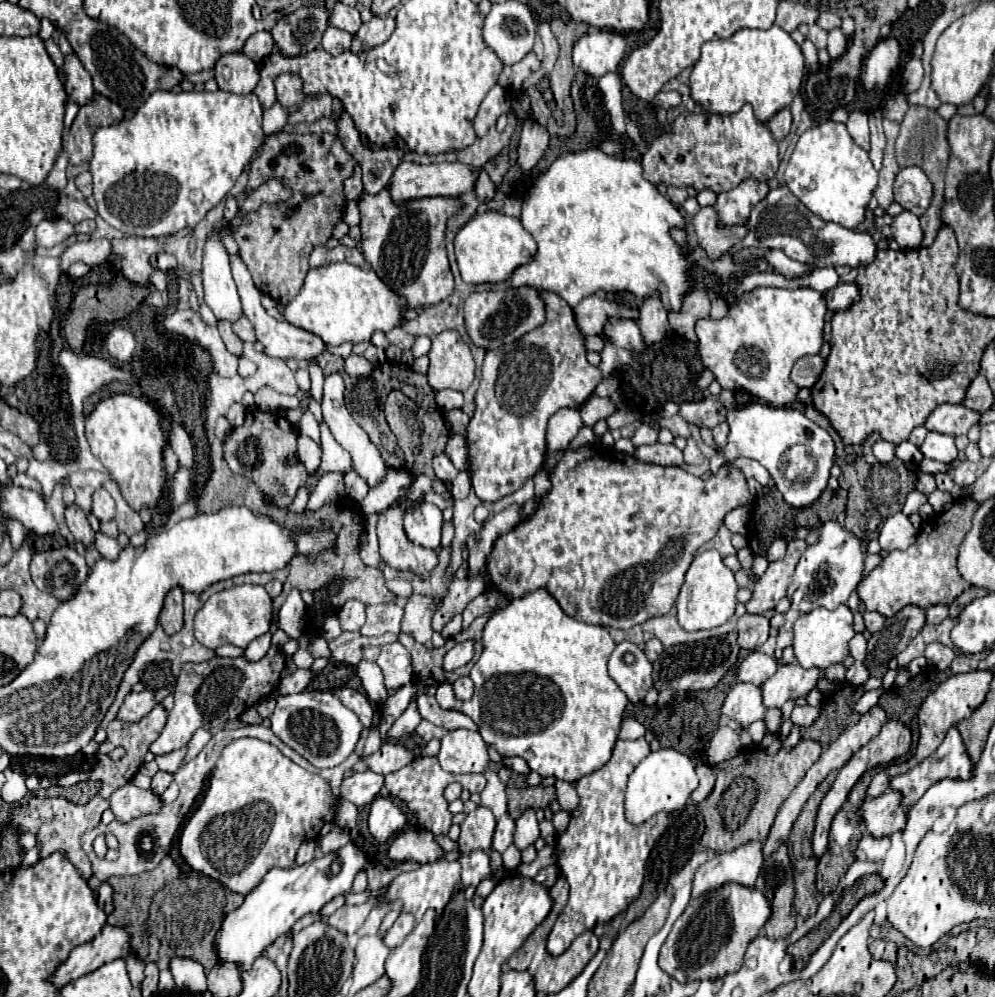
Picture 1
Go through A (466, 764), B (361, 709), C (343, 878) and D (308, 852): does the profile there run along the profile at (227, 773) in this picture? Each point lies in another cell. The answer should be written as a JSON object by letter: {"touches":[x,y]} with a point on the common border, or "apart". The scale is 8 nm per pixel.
{"A":"apart","B":"apart","C":{"touches":[266,873]},"D":{"touches":[300,846]}}

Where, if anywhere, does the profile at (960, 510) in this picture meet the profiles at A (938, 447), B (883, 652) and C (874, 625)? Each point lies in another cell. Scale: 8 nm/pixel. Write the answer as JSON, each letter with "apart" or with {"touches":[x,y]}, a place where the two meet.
{"A":"apart","B":{"touches":[907,605]},"C":{"touches":[877,612]}}

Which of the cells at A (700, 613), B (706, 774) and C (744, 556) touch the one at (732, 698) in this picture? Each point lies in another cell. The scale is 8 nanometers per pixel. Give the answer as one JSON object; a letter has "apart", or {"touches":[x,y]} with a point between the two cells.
{"A":"apart","B":"apart","C":"apart"}

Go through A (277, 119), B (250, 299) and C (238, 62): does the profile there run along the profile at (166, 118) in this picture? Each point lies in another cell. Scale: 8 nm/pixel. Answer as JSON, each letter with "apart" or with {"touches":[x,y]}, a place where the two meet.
{"A":{"touches":[261,124]},"B":"apart","C":{"touches":[235,93]}}

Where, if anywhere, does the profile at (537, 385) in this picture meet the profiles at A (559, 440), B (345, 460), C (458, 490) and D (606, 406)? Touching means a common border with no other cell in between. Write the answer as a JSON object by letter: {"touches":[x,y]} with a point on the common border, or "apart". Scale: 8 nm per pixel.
{"A":{"touches":[548,420]},"B":"apart","C":{"touches":[470,478]},"D":{"touches":[586,400]}}

